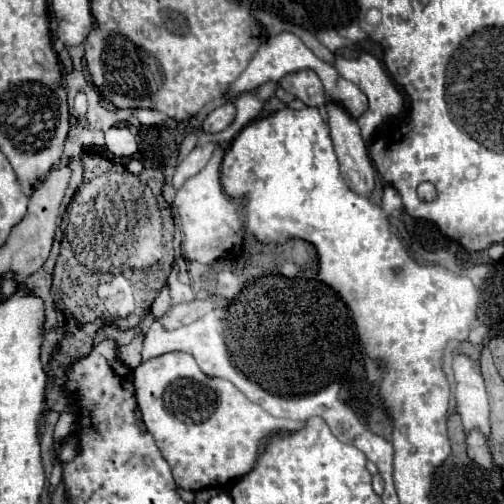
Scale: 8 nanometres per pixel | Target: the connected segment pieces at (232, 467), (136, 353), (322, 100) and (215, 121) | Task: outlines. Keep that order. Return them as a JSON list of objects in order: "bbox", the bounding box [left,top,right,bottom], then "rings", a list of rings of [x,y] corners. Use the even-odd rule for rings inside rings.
[{"bbox":[133,353,301,491],"rings":[[[167,353],[141,363],[133,371],[133,385],[137,395],[137,405],[141,409],[147,431],[157,439],[165,461],[171,465],[173,479],[181,489],[201,491],[205,487],[221,487],[233,479],[243,477],[255,465],[259,441],[273,433],[297,431],[301,423],[289,419],[275,419],[259,405],[251,403],[235,385],[219,377],[207,377],[187,353]]]},{"bbox":[119,335,143,369],"rings":[[[139,335],[135,341],[131,341],[129,345],[123,345],[123,347],[119,347],[119,359],[127,365],[127,367],[131,367],[131,369],[135,369],[139,363],[141,363],[141,343],[143,343],[143,337]]]},{"bbox":[279,71,327,107],"rings":[[[299,71],[287,75],[279,81],[279,85],[287,93],[293,93],[297,99],[301,99],[307,107],[323,107],[327,103],[323,83],[315,71]]]},{"bbox":[201,103,235,133],"rings":[[[225,103],[221,107],[217,107],[215,111],[211,111],[205,119],[201,129],[205,133],[219,133],[223,129],[227,129],[235,119],[235,105],[233,103]]]}]

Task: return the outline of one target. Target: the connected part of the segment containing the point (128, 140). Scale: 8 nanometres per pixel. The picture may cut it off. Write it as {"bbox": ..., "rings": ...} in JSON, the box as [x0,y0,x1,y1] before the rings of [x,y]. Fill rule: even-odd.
{"bbox":[105,127,137,159],"rings":[[[111,127],[105,133],[105,145],[113,155],[123,159],[129,159],[137,151],[135,135],[127,127]]]}

